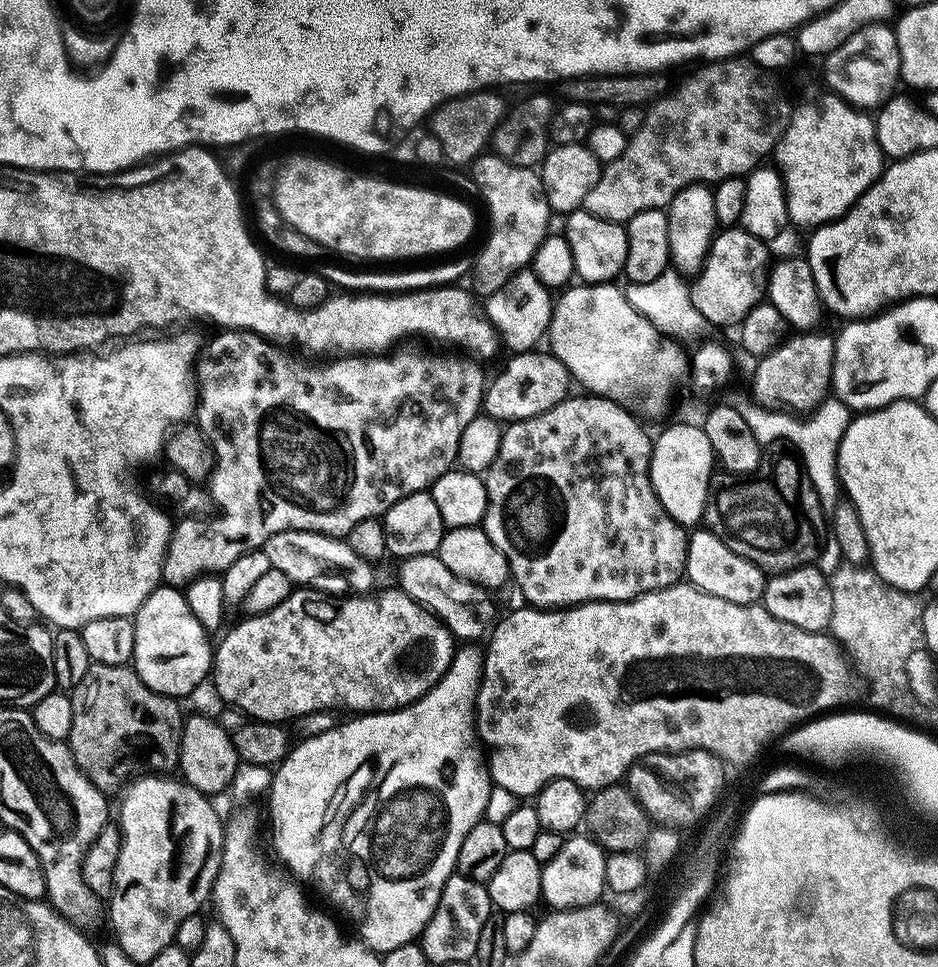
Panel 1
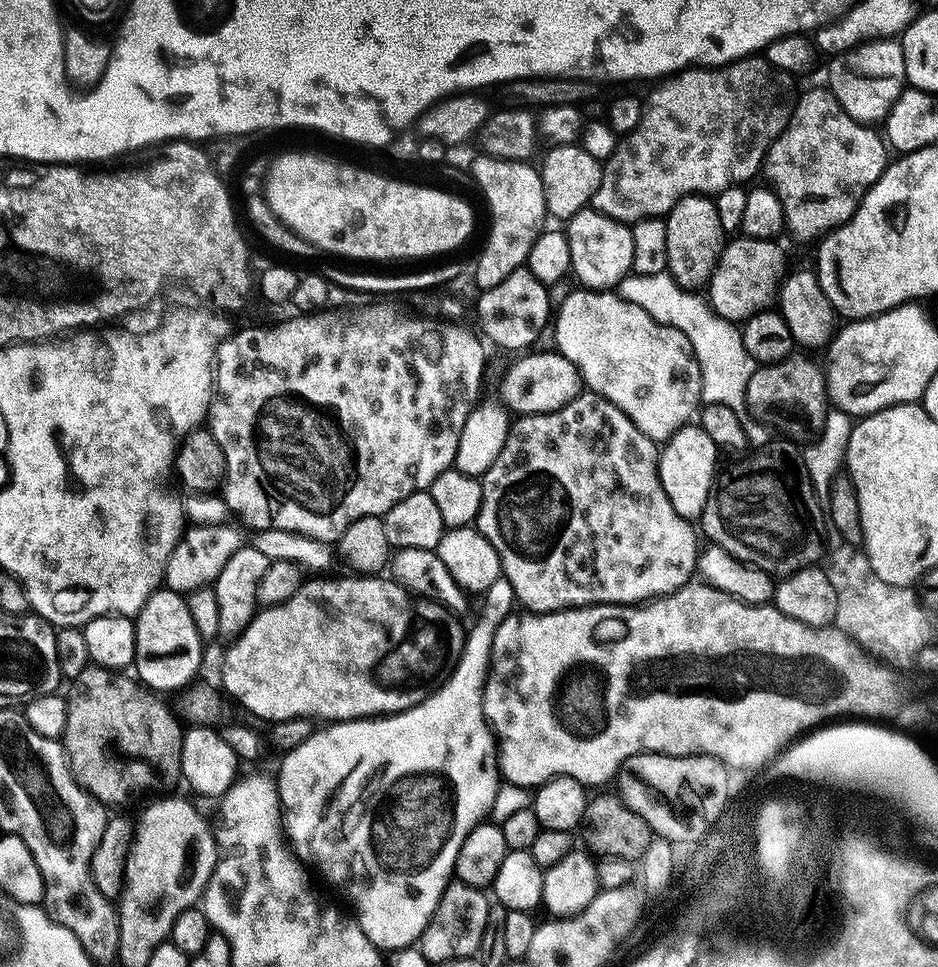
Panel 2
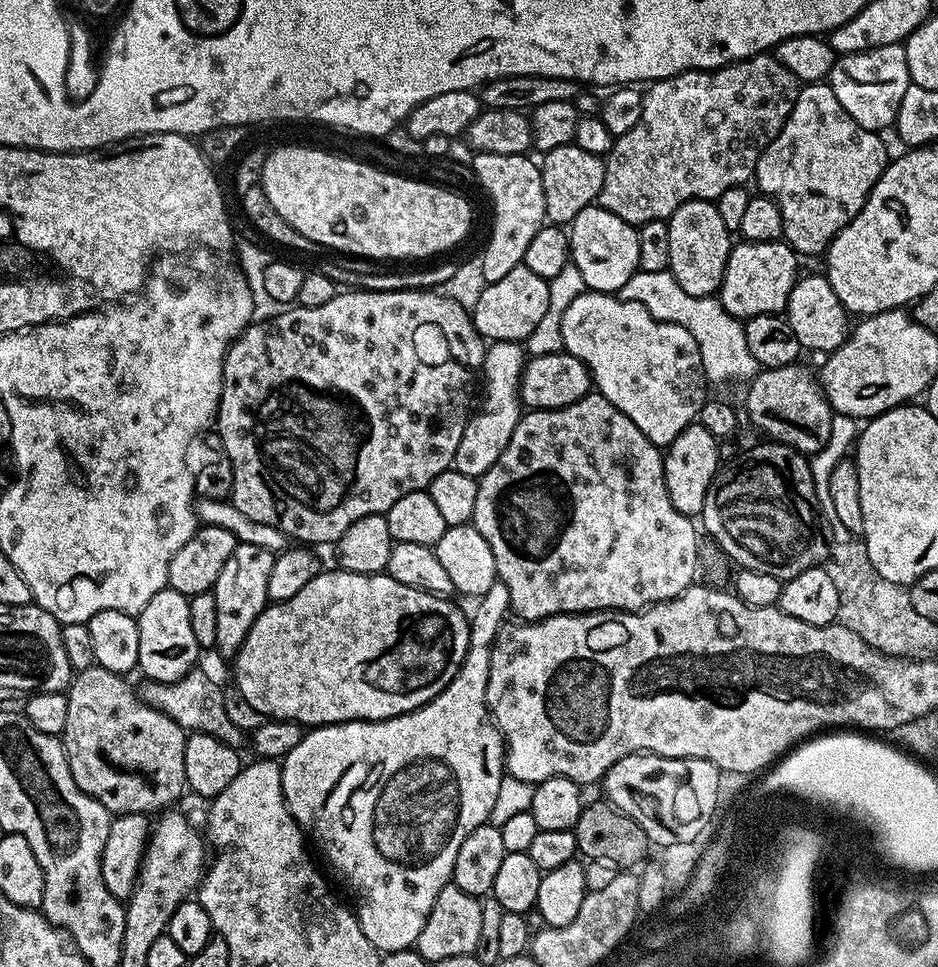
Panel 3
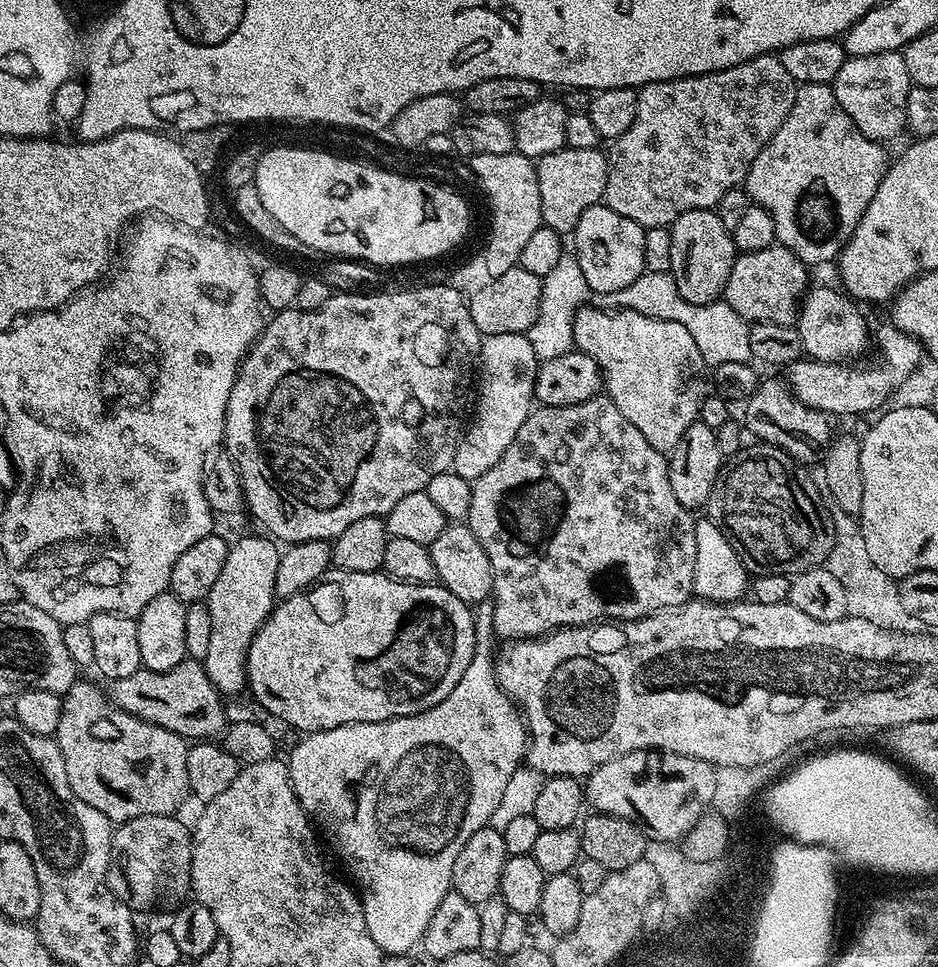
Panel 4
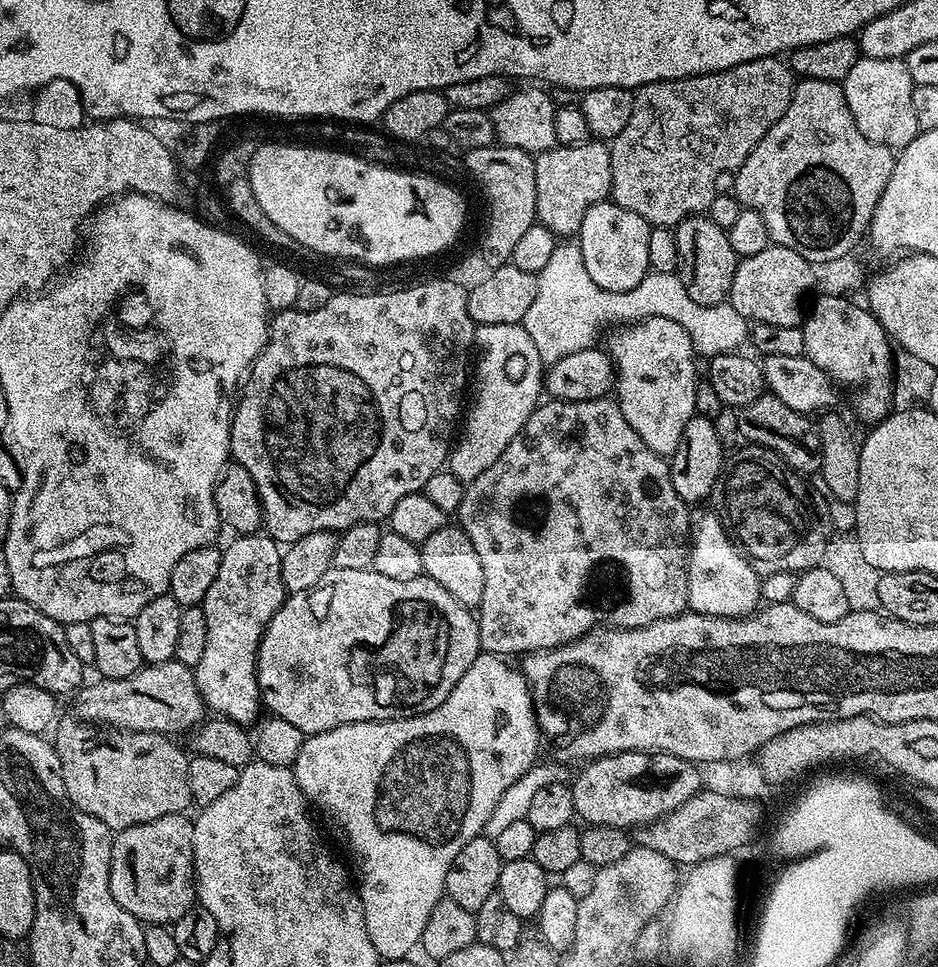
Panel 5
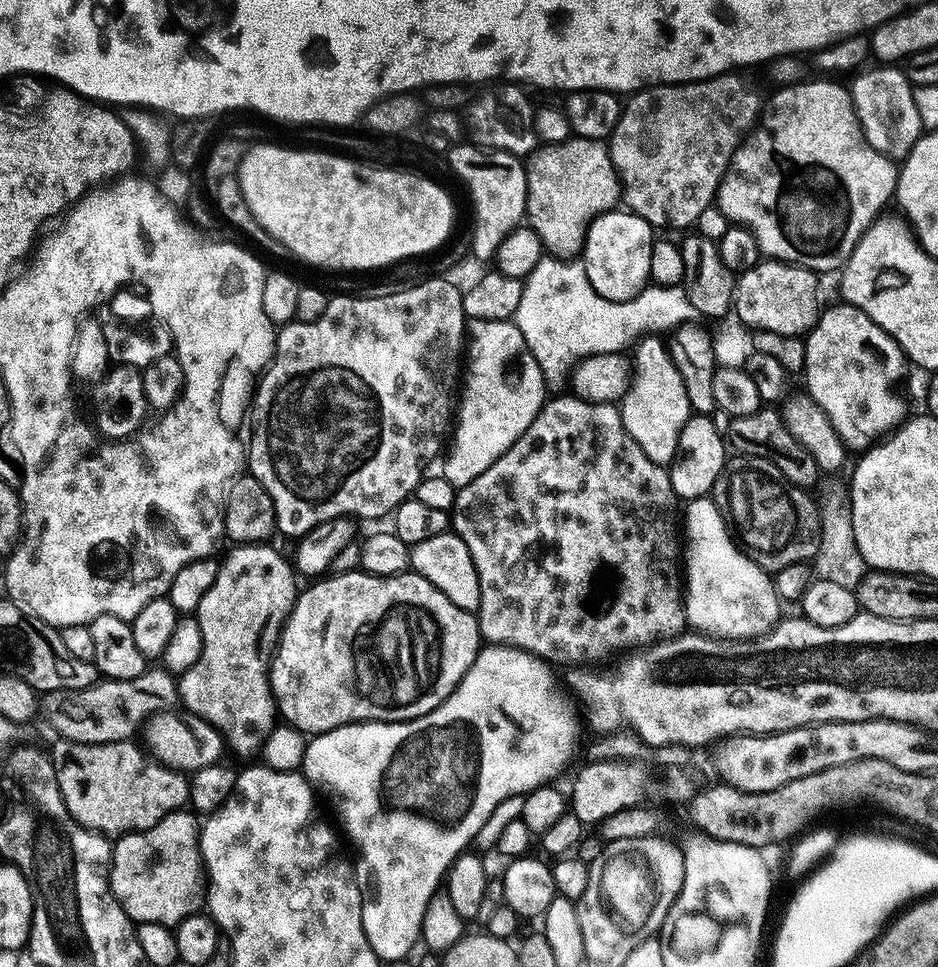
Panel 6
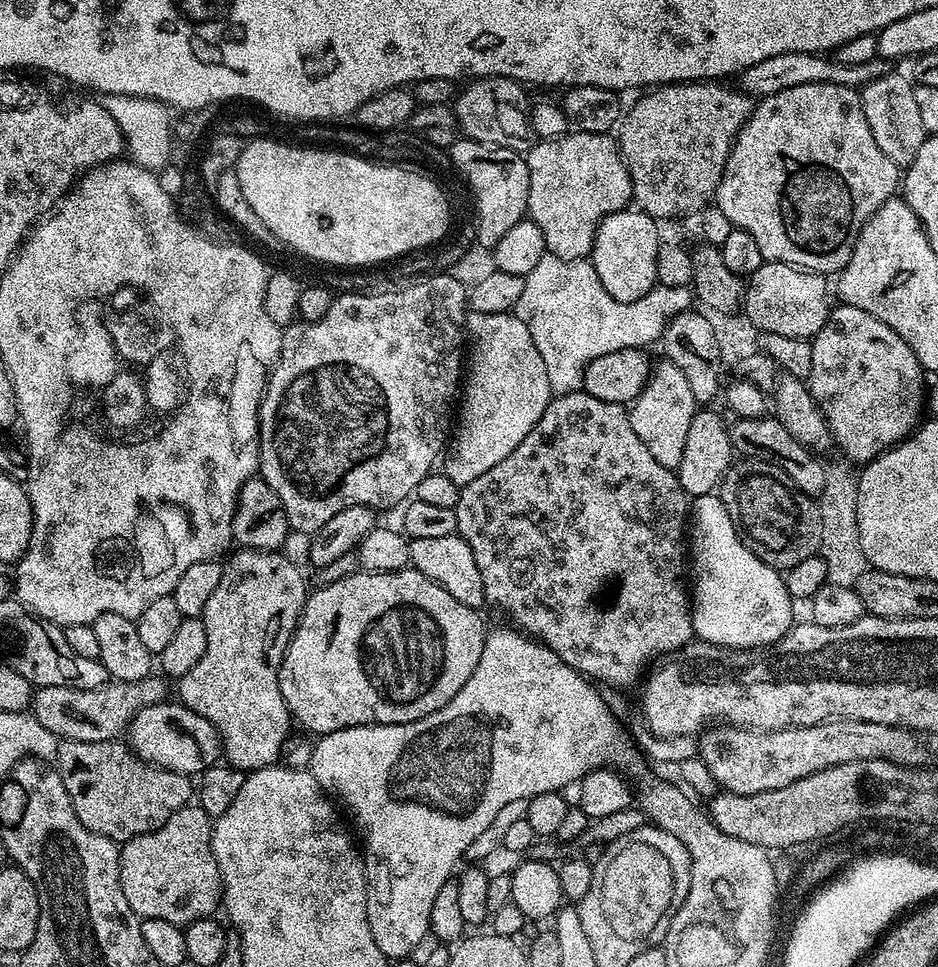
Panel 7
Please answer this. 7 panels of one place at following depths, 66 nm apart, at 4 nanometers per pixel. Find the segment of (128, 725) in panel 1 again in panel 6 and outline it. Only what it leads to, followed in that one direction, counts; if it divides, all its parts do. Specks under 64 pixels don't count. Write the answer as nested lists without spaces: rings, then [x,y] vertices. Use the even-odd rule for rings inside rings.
[[[57,739],[50,751],[52,765],[56,768],[56,781],[64,799],[64,805],[74,819],[109,838],[119,838],[128,832],[141,832],[166,818],[166,814],[179,812],[189,803],[189,777],[169,768],[153,758],[139,743],[131,739],[108,741],[105,744],[83,744],[67,739]]]

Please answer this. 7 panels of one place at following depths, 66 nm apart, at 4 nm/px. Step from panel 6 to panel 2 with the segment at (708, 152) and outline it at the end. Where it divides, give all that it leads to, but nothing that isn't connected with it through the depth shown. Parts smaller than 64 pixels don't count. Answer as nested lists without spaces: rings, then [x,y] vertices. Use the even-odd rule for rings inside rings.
[[[760,54],[743,56],[740,60],[731,60],[728,64],[719,66],[693,66],[683,69],[665,79],[663,82],[657,83],[652,93],[646,97],[646,103],[643,105],[641,121],[638,126],[623,139],[619,141],[614,150],[614,154],[610,154],[610,158],[603,161],[602,182],[598,186],[598,190],[592,195],[591,207],[597,212],[606,214],[615,220],[621,220],[623,224],[632,226],[639,220],[650,219],[652,217],[667,217],[674,205],[684,196],[695,196],[697,194],[715,194],[724,188],[729,188],[731,184],[741,186],[747,185],[748,179],[757,171],[763,169],[764,159],[768,156],[768,151],[772,143],[780,137],[782,130],[788,125],[788,120],[792,116],[794,107],[794,92],[788,89],[789,77],[785,73],[779,72],[777,68],[770,63],[767,58]]]

